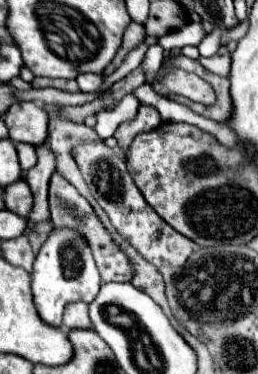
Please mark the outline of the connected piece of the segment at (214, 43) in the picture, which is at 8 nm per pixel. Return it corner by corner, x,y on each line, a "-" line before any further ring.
216,27
211,35
207,35
207,37
197,45
201,57
213,57
213,55
217,55
217,51
219,51
219,47
221,47
221,45
219,45
221,35
223,35
223,33
228,33
229,31
230,29
227,29
226,27

